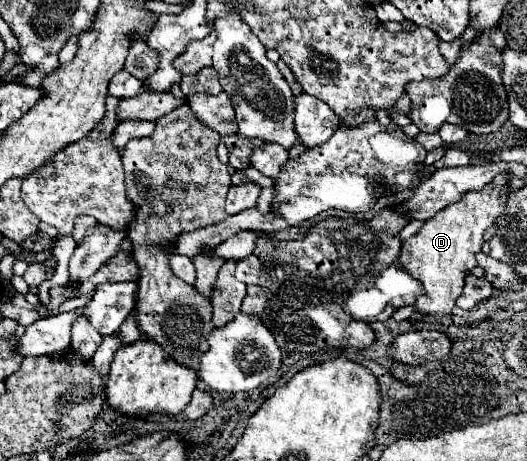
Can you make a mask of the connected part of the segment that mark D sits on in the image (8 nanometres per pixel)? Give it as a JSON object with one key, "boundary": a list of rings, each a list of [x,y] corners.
{"boundary":[[[497,175],[485,189],[481,191],[467,191],[461,201],[447,205],[435,217],[427,219],[417,235],[413,235],[401,249],[399,261],[405,271],[421,281],[425,293],[417,297],[415,305],[433,317],[447,315],[453,307],[457,297],[463,291],[465,271],[477,265],[475,253],[481,251],[483,233],[487,227],[495,223],[495,219],[505,209],[505,199],[509,193],[509,175]]]}

